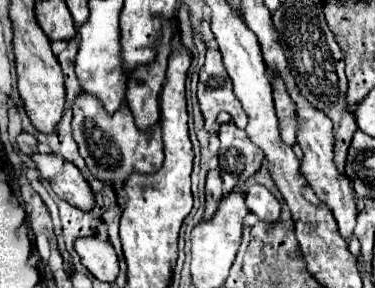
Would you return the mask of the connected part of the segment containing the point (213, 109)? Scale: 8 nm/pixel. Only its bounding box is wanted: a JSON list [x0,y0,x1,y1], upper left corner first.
[198,48,248,134]

